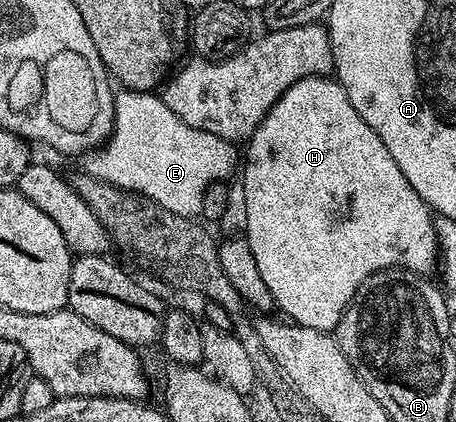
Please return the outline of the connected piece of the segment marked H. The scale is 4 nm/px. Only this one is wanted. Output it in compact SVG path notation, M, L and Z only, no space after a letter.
M333 77L305 78L292 84L292 88L285 90L276 100L276 104L272 104L272 108L248 140L246 148L244 165L241 167L242 178L240 178L240 185L244 188L244 196L248 204L248 228L244 237L252 248L252 256L256 256L256 265L260 267L260 277L264 279L264 284L268 284L268 292L272 292L275 307L279 311L282 309L281 313L291 323L327 332L337 331L338 321L342 319L346 305L353 300L354 293L362 287L362 282L369 274L381 275L383 271L397 269L410 270L413 274L423 276L430 276L433 270L435 273L440 262L440 243L434 227L435 215L430 207L419 199L416 188L412 188L408 180L404 180L404 172L400 172L396 160L392 160L392 152L384 148L384 140L380 140L380 136L376 136L376 132L368 128L360 112L352 108L344 88Z

